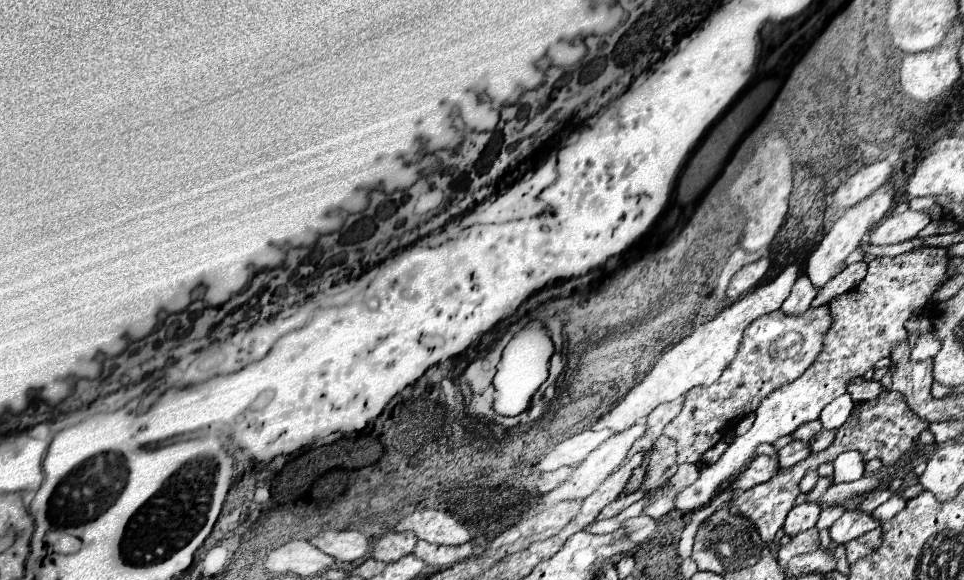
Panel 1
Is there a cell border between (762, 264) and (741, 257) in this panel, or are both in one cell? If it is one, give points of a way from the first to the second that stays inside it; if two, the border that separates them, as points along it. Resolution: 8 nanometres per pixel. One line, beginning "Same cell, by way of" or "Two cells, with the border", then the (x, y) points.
Two cells, with the border (726, 295), (726, 289), (732, 277), (742, 267), (753, 263)

